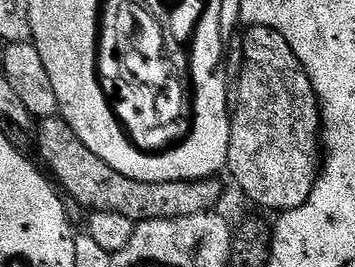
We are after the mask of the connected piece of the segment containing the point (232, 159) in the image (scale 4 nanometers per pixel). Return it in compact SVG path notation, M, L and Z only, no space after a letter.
M249 27L247 31L243 33L243 38L244 65L242 66L242 78L240 79L238 110L235 110L230 116L232 129L230 130L230 146L228 147L226 172L227 175L232 175L233 182L236 183L258 207L269 208L269 210L272 211L272 214L289 212L307 202L316 185L316 179L320 176L320 169L322 167L322 121L320 119L320 99L316 96L314 86L310 82L310 78L306 74L302 62L298 62L294 50L290 50L290 42L286 42L286 38L282 38L282 34L278 34L269 28Z

